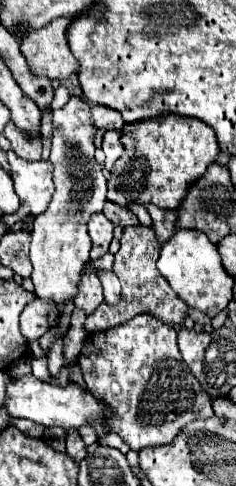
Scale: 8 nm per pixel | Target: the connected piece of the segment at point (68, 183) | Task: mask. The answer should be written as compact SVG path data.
M70 97L70 101L62 107L52 111L54 117L54 139L52 139L52 155L50 161L54 165L54 197L50 201L50 207L38 215L34 219L32 225L32 243L30 243L30 259L32 259L32 283L34 283L34 295L40 299L48 299L54 303L54 307L50 307L50 329L56 329L60 325L60 315L64 311L64 303L66 301L74 301L76 293L78 293L78 283L80 283L80 275L84 265L88 263L88 255L90 255L90 237L88 237L88 229L86 223L90 219L90 215L100 213L106 201L106 177L100 171L100 165L94 159L94 123L92 123L92 115L90 115L90 107L84 99L80 97Z

